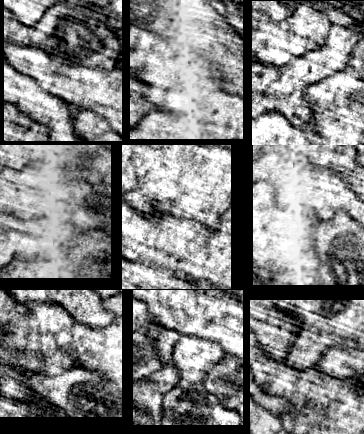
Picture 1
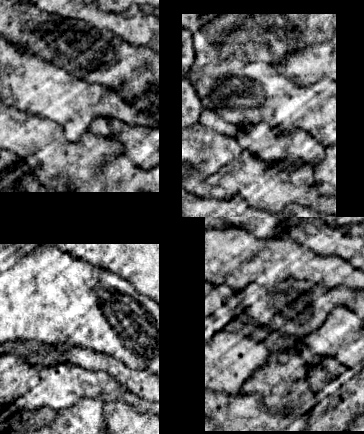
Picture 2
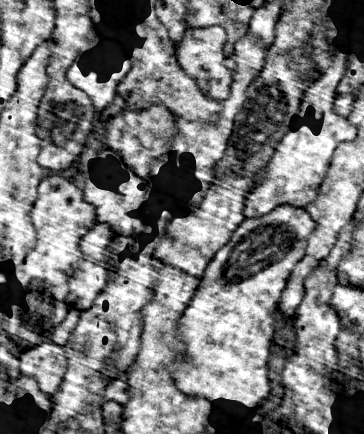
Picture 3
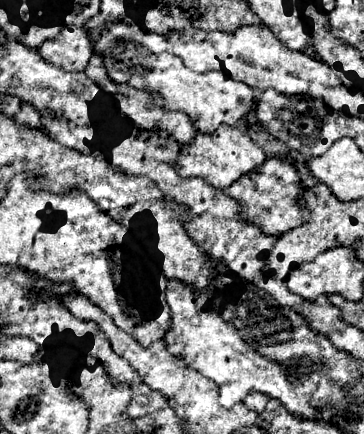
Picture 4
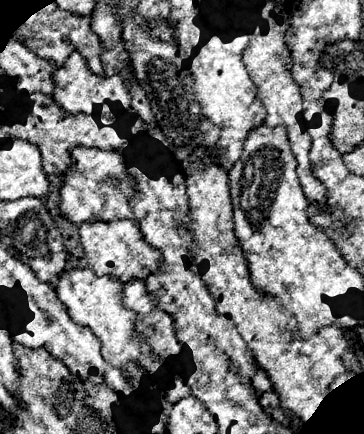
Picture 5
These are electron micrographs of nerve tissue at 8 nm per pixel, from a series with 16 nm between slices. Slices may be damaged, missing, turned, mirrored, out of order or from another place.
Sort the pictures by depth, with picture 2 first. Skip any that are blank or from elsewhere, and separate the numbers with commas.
2, 3, 4, 5, 1

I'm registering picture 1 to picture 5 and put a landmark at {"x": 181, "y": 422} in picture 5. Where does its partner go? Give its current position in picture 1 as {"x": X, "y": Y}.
{"x": 187, "y": 363}

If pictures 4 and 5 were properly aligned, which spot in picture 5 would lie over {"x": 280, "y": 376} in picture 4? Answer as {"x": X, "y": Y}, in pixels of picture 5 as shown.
{"x": 183, "y": 30}

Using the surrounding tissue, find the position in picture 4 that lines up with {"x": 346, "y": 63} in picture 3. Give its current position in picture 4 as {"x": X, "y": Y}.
{"x": 294, "y": 412}

